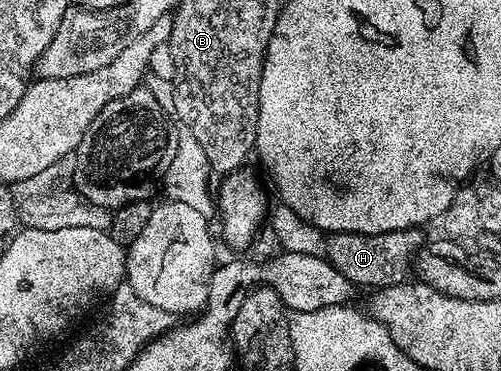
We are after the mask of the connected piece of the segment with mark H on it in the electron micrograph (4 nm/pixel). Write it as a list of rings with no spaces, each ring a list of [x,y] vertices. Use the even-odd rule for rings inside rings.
[[[419,228],[393,230],[381,234],[357,234],[356,232],[332,232],[326,237],[326,260],[340,271],[354,286],[374,290],[402,284],[412,271],[420,248],[424,247]]]

